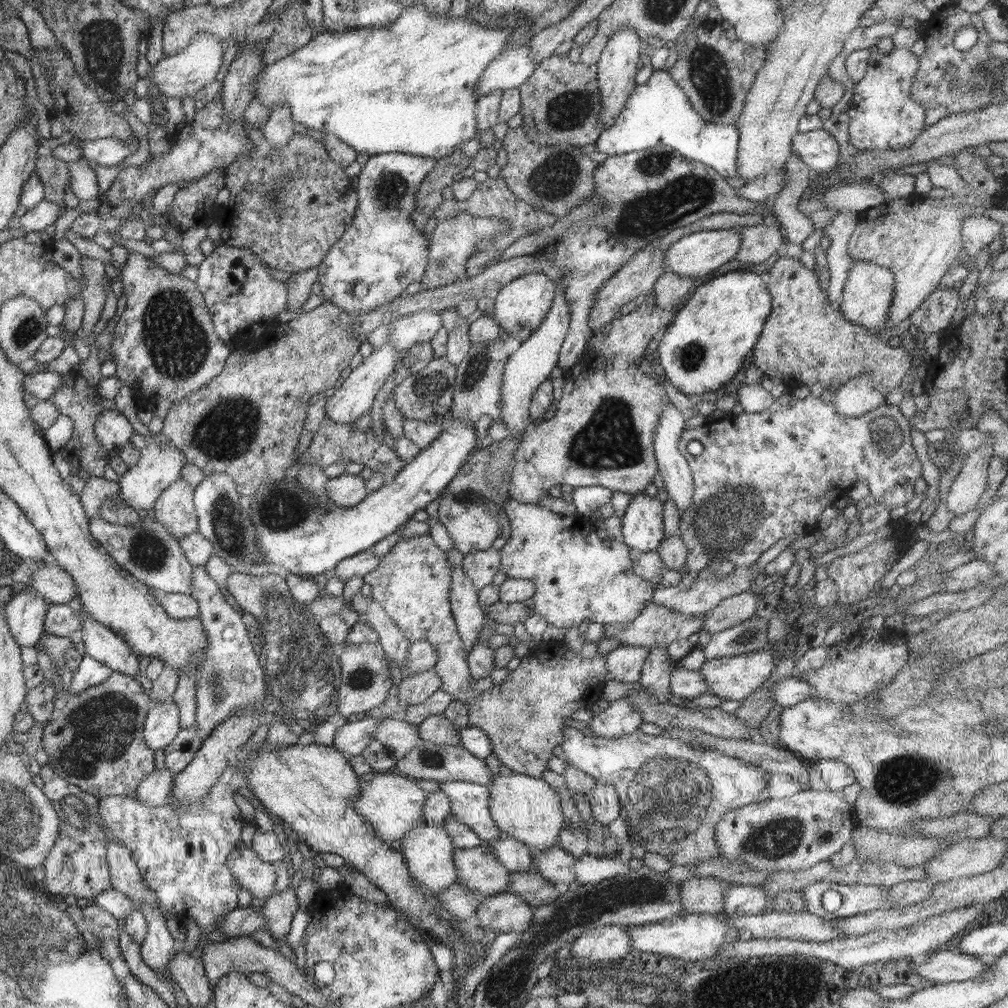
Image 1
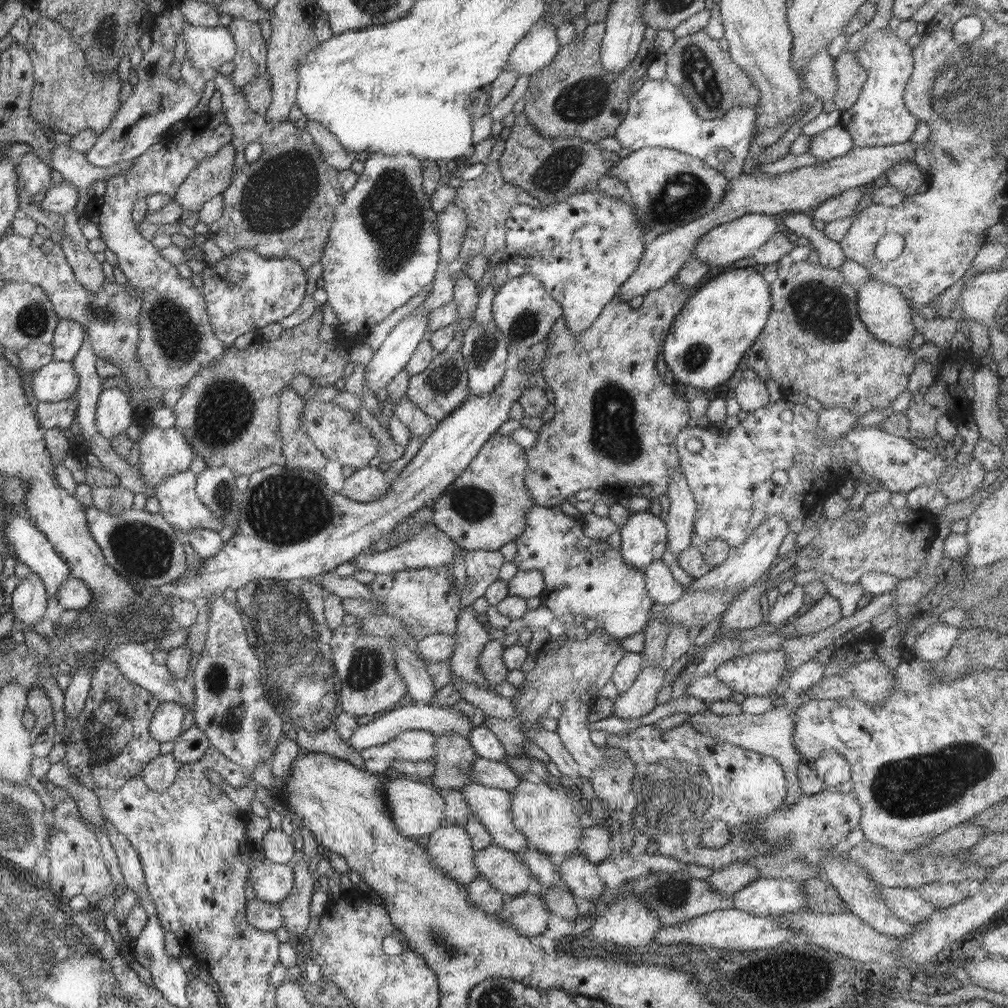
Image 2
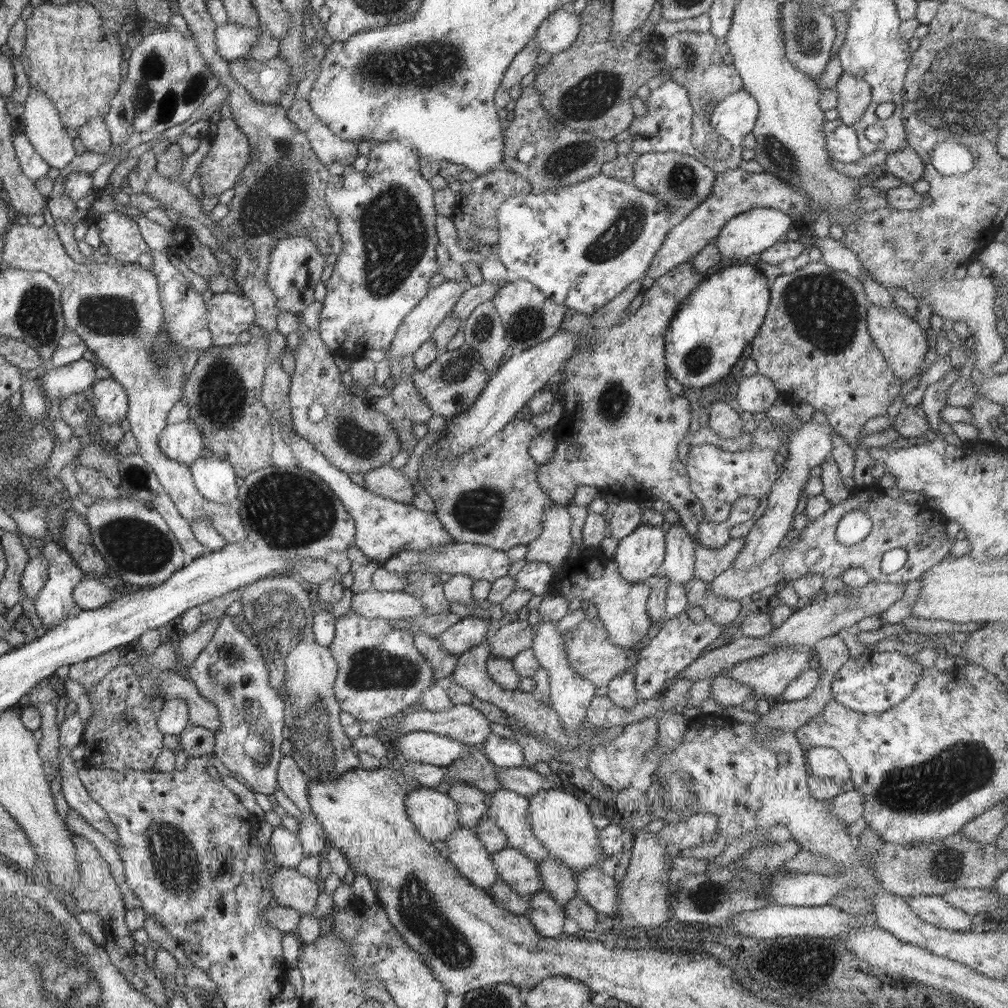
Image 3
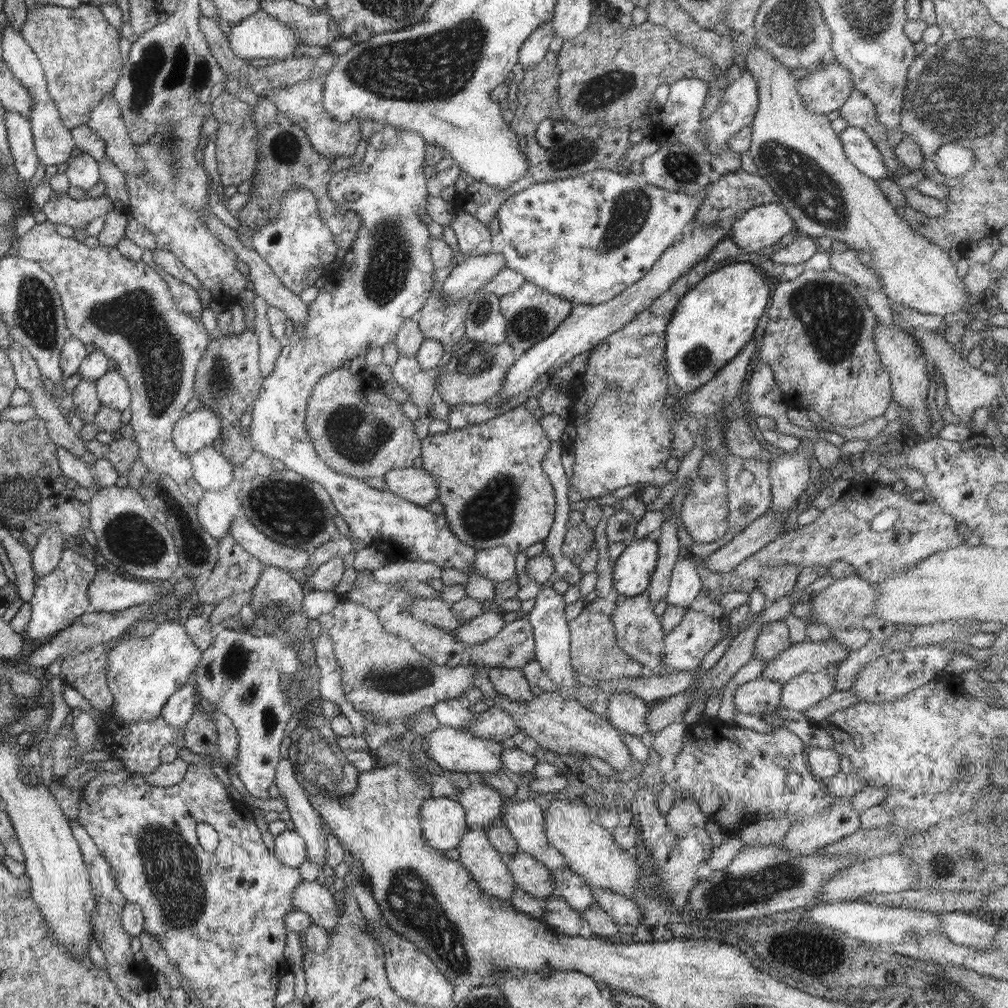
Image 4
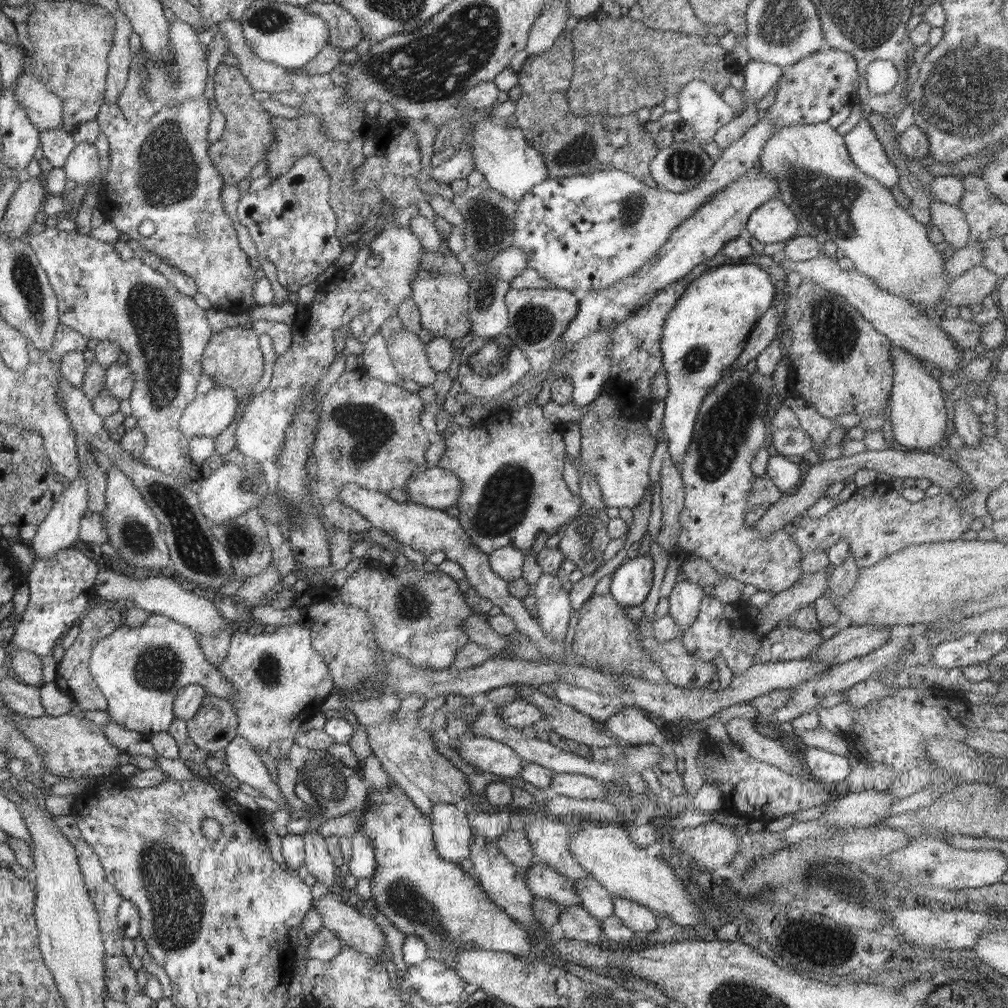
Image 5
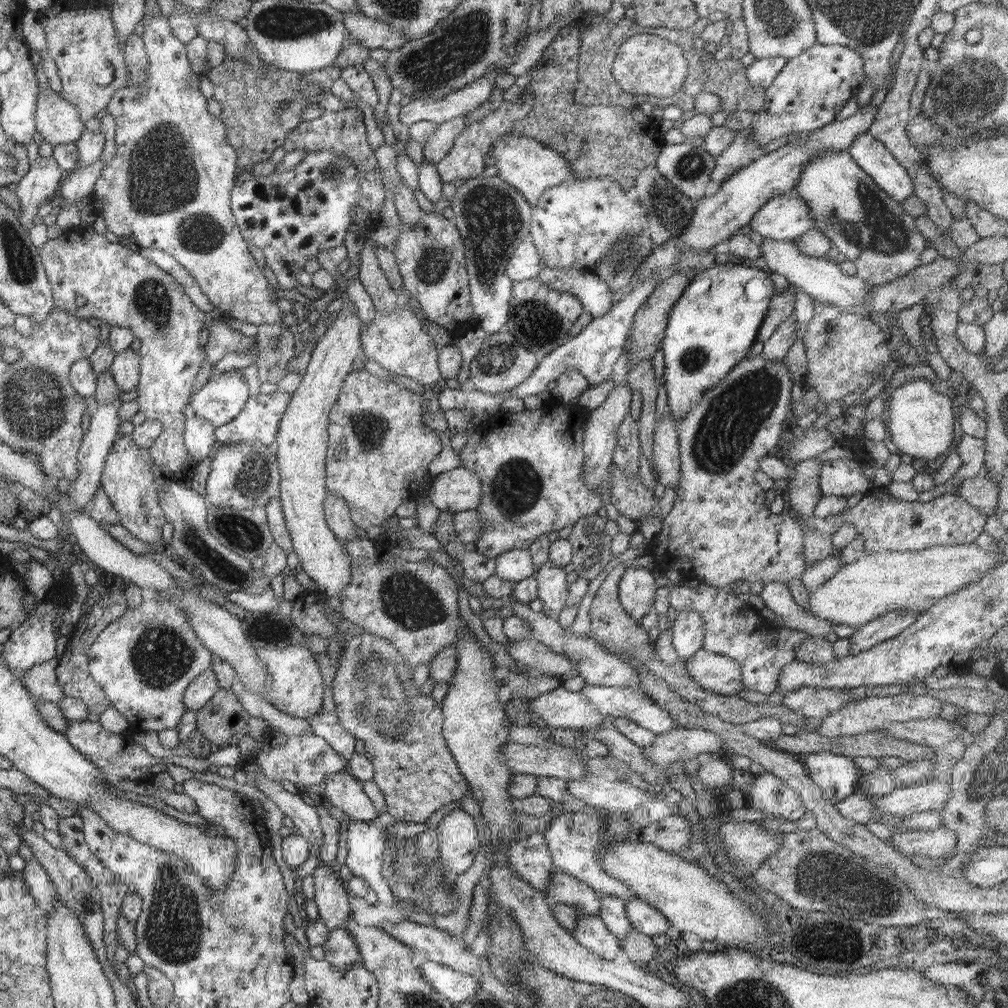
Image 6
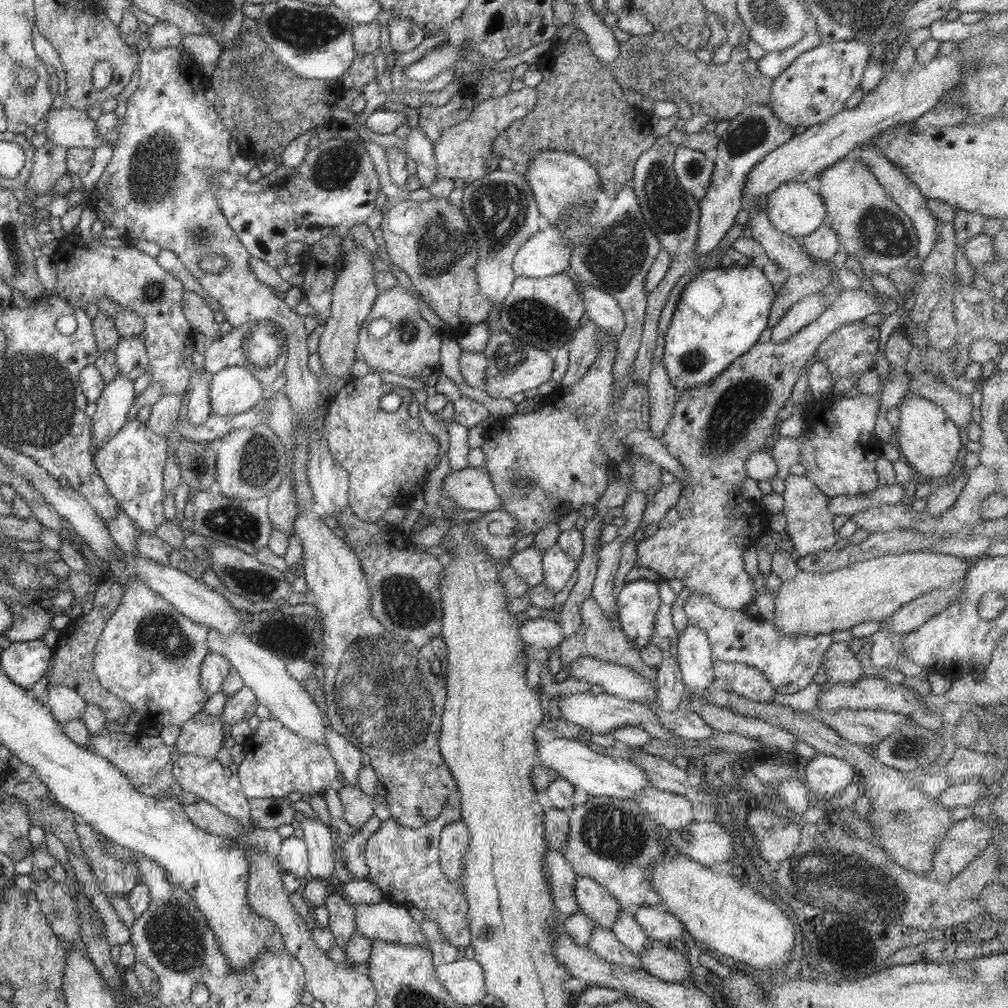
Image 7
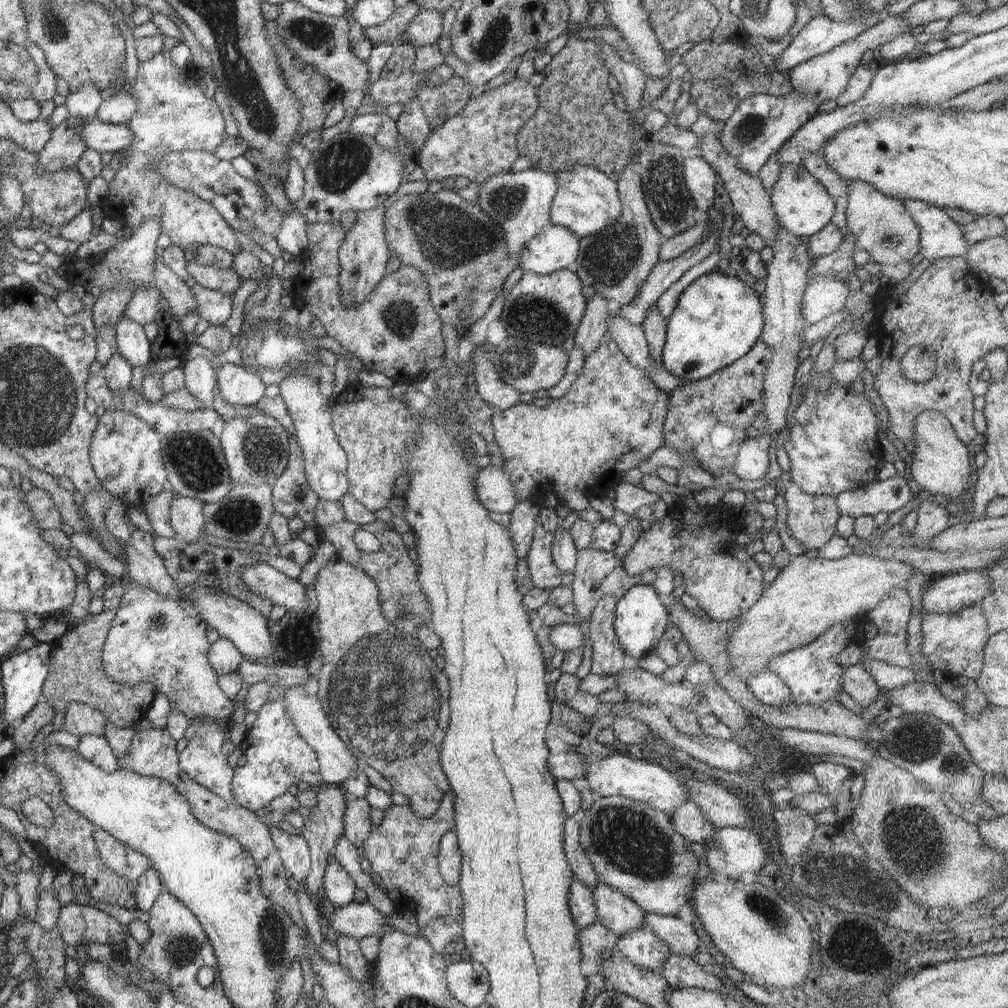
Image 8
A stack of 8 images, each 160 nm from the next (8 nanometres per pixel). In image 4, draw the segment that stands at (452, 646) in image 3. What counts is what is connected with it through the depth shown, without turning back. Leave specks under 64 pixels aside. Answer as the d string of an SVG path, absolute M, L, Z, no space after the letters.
M482 612L478 616L467 620L452 633L458 642L472 647L496 636L505 624L500 613Z

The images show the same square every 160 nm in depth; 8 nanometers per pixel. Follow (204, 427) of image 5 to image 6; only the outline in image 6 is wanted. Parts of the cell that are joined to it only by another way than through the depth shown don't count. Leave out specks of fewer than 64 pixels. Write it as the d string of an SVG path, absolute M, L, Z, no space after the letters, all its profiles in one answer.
M238 370L217 372L190 400L189 410L212 426L225 426L244 410L248 386Z

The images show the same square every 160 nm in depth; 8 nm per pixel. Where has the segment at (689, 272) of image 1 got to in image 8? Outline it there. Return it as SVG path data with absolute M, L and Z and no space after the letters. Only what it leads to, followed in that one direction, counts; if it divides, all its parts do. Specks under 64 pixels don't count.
M789 164L781 169L779 178L770 190L771 205L777 220L788 232L806 239L820 232L834 216L835 202L828 191L802 164Z

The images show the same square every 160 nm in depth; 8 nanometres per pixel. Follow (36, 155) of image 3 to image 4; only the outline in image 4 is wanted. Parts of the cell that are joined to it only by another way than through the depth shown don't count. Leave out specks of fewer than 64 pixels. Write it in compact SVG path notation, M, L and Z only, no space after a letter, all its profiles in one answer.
M16 112L4 114L7 128L7 141L13 156L13 166L21 180L30 180L38 168L39 156L36 156L32 122L28 117Z

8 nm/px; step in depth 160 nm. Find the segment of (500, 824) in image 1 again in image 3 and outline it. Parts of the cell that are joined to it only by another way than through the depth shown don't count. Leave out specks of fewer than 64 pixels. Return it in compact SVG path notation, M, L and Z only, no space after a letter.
M539 790L529 798L529 823L534 836L547 848L551 859L561 860L574 872L585 868L600 867L612 873L609 857L603 852L598 840L599 830L592 824L588 806L572 794L562 790Z

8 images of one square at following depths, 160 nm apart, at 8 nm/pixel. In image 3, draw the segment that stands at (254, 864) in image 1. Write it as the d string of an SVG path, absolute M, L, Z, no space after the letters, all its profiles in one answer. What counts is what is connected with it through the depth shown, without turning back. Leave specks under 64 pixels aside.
M278 867L271 876L271 891L278 905L317 917L315 908L322 895L320 881L310 880L295 868Z

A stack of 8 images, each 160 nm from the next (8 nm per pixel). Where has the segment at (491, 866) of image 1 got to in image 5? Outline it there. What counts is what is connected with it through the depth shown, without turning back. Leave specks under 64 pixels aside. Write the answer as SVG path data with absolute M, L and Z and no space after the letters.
M534 862L525 872L525 881L534 897L546 899L562 906L581 905L573 888L574 881L558 874L547 864Z

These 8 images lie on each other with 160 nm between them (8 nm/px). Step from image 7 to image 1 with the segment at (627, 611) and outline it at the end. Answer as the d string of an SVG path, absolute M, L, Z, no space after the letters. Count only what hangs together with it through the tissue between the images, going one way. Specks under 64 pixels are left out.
M644 493L634 495L626 514L621 518L624 544L640 552L656 551L664 540L663 503Z

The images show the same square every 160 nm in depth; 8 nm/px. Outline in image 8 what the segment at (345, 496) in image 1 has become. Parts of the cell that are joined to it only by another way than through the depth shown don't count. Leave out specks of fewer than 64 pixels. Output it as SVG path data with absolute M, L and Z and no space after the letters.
M491 465L482 468L478 472L474 489L476 489L478 501L482 507L490 511L490 514L510 513L519 502L516 489L502 468Z

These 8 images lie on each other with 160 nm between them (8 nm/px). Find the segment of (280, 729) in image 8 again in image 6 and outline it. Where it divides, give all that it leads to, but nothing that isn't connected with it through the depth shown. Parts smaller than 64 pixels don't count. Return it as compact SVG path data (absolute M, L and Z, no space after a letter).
M302 732L295 737L287 738L286 743L276 745L272 751L265 753L263 745L258 745L252 751L252 759L259 764L259 772L266 775L270 780L280 783L282 779L290 780L298 789L309 793L312 798L319 792L327 774L344 771L347 768L347 760L337 753L330 743L316 736L314 733Z

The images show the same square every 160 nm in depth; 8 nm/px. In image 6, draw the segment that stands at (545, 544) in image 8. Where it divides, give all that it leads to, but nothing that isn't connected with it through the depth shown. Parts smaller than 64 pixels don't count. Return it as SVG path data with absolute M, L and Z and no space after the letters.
M514 549L503 552L496 558L494 575L516 584L526 578L534 577L531 554L528 549Z

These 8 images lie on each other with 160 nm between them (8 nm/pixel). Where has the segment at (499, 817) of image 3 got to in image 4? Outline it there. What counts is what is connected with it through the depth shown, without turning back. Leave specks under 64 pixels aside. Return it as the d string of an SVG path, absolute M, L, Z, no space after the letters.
M520 800L501 806L501 816L517 842L519 852L525 852L539 860L552 872L567 867L556 848L548 844L545 835L545 809L540 800Z

